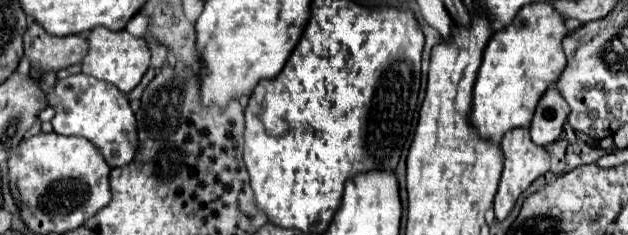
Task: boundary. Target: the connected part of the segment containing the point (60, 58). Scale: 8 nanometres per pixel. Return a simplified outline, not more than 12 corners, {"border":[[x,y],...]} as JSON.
{"border":[[33,22],[25,56],[37,72],[79,64],[87,34],[53,36]]}

